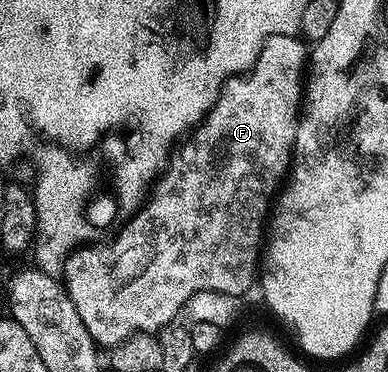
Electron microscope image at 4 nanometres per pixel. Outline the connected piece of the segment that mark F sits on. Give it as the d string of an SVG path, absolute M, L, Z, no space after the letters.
M276 34L268 38L250 70L226 82L225 89L210 108L209 115L176 147L175 153L170 157L169 165L157 178L151 193L144 199L140 209L130 217L134 218L114 236L113 243L99 248L95 247L95 244L85 244L68 257L63 271L64 287L98 347L114 348L136 331L157 332L162 327L170 325L178 317L188 298L199 290L215 290L230 296L240 296L239 294L248 292L252 282L254 285L259 274L259 259L263 254L263 235L267 230L267 219L270 217L275 195L283 179L288 175L293 161L299 111L303 105L303 75L307 70L307 46L305 50L304 45L306 46L306 43L300 37L292 34Z

